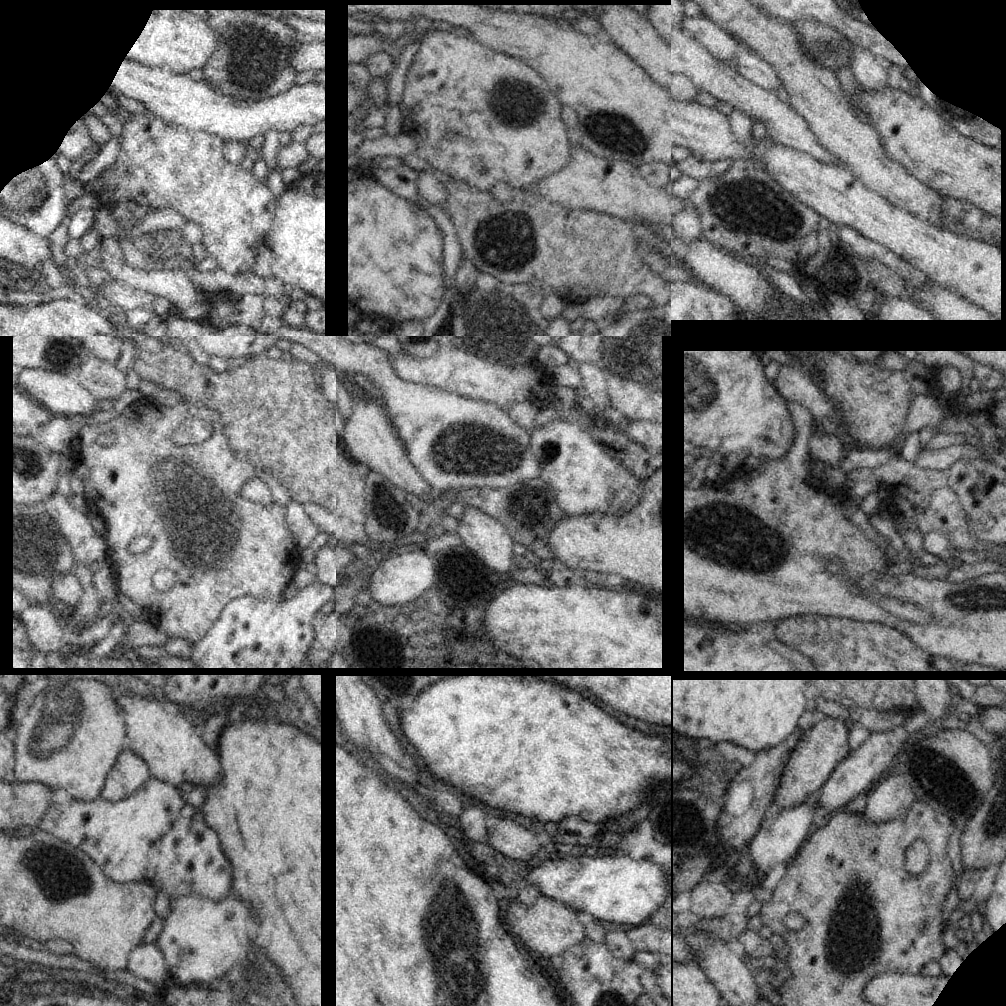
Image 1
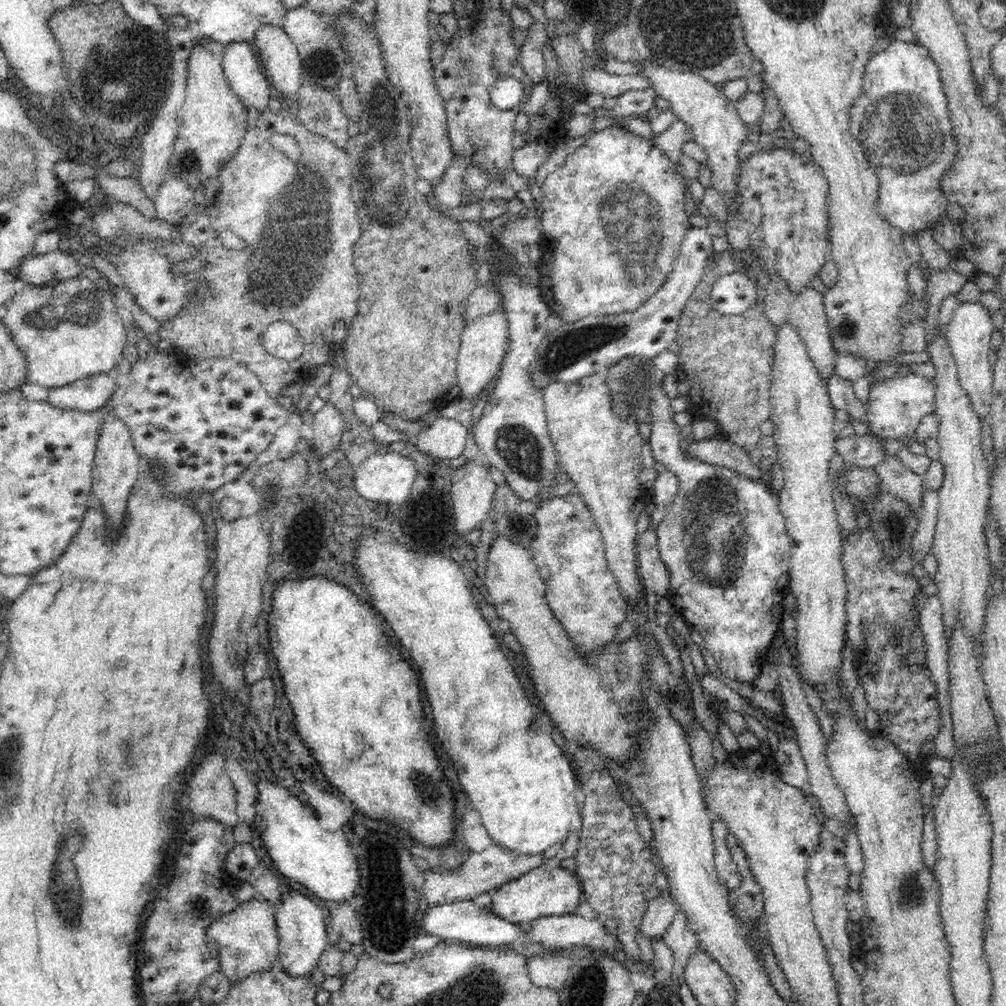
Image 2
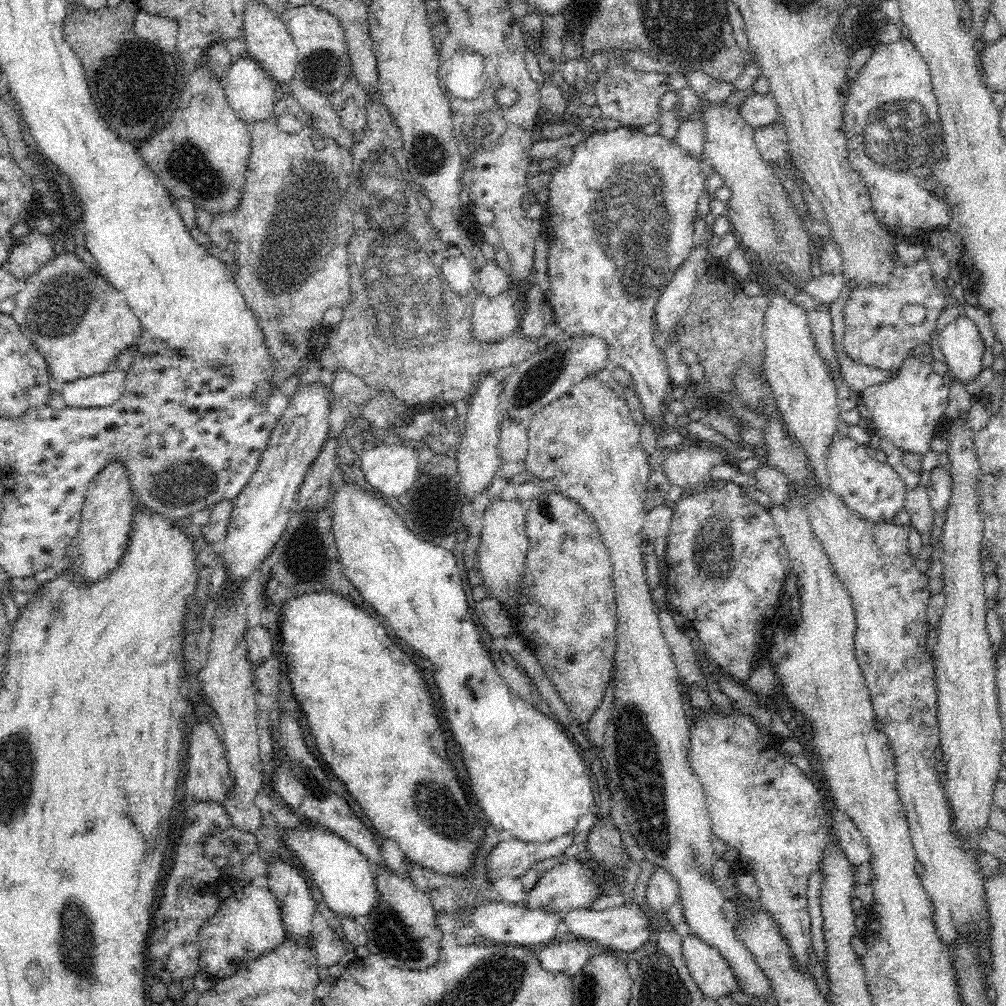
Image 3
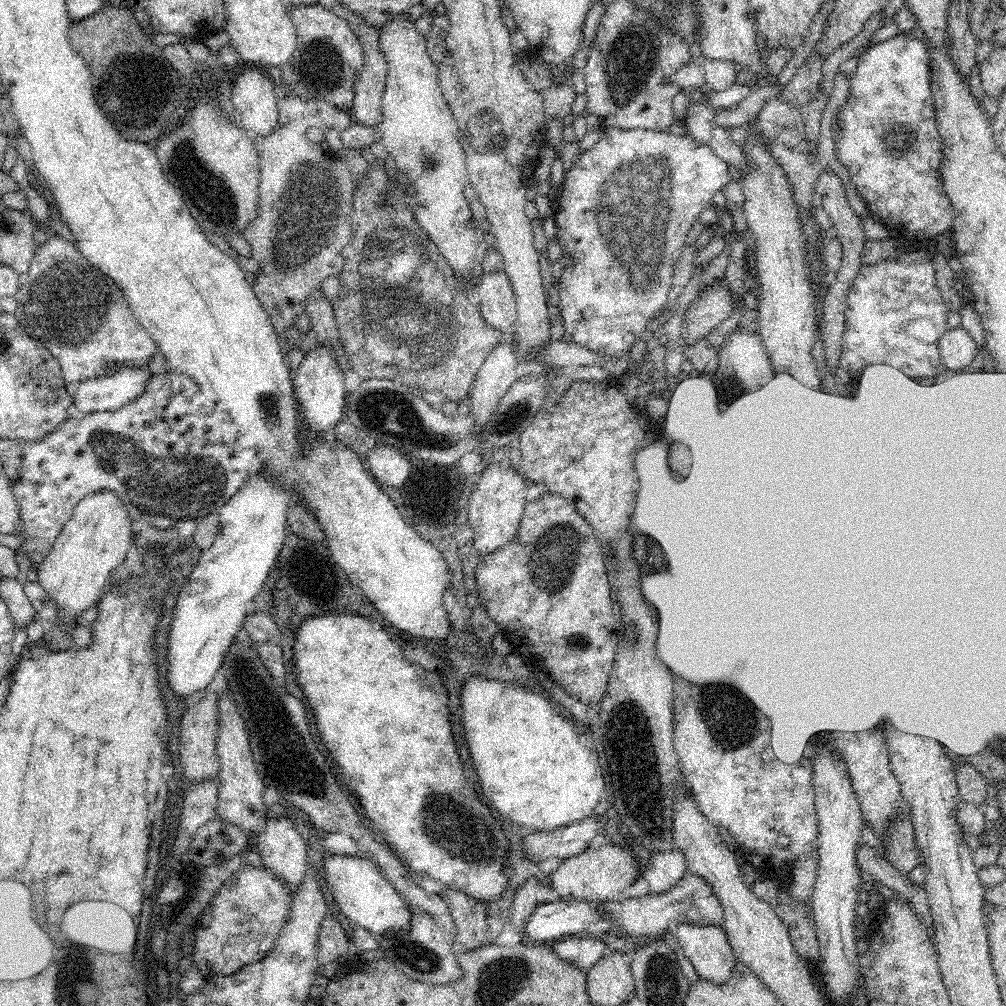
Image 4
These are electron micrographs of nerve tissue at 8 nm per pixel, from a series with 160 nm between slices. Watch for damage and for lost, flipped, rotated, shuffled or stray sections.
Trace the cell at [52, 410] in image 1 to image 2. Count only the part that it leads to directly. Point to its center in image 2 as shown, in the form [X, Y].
[280, 59]

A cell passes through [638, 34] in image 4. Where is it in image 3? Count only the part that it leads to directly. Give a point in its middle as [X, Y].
[632, 97]

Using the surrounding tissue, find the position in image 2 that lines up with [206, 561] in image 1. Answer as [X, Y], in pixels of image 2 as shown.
[255, 307]

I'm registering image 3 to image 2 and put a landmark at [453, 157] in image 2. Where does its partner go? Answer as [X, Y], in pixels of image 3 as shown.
[453, 157]

